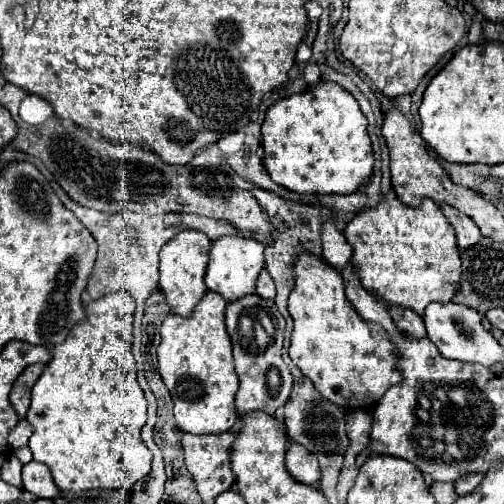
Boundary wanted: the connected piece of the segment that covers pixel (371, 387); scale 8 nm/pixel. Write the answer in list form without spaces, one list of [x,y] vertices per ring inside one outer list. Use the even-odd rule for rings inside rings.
[[[312,252],[298,254],[294,266],[294,290],[288,298],[288,310],[294,318],[294,332],[292,332],[292,344],[290,344],[290,358],[300,368],[304,376],[312,380],[316,390],[334,402],[340,408],[346,410],[358,410],[358,408],[374,408],[376,402],[382,398],[382,394],[400,382],[400,376],[396,374],[396,360],[392,354],[392,344],[388,342],[384,330],[380,326],[366,324],[356,310],[352,310],[346,294],[344,294],[344,282],[336,268],[332,268],[326,260],[314,256]]]

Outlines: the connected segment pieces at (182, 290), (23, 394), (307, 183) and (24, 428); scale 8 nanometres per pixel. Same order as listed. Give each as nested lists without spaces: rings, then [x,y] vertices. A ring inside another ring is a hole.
[[[182,230],[176,238],[168,240],[162,250],[160,250],[160,290],[166,296],[168,306],[172,308],[174,314],[188,316],[196,302],[206,294],[206,284],[204,284],[204,274],[206,274],[206,264],[208,264],[208,250],[210,250],[210,240],[204,232],[196,230]]]
[[[30,364],[20,376],[18,380],[14,382],[14,388],[12,388],[12,406],[16,406],[16,412],[20,418],[24,418],[28,406],[30,406],[30,398],[32,398],[32,386],[34,382],[38,380],[38,376],[42,374],[42,370],[46,368],[46,364]]]
[[[322,80],[310,86],[306,92],[292,94],[278,100],[266,110],[262,124],[262,146],[264,146],[264,166],[274,182],[294,192],[308,194],[350,194],[366,184],[372,176],[374,154],[370,136],[366,132],[366,118],[358,108],[358,102],[336,82]]]
[[[20,420],[20,422],[16,424],[16,428],[8,434],[8,446],[10,446],[10,450],[16,452],[18,448],[26,446],[30,434],[32,434],[32,426],[28,426],[26,420]]]

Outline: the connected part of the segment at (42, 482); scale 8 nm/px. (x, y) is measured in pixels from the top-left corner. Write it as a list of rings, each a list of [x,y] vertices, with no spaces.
[[[32,460],[22,466],[22,482],[24,490],[36,494],[38,498],[56,498],[58,496],[58,486],[52,482],[48,466]]]

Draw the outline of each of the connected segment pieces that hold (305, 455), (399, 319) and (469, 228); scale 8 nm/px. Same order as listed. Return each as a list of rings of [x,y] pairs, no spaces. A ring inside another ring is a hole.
[[[290,442],[288,452],[286,452],[286,466],[288,466],[288,472],[304,484],[316,486],[320,482],[322,472],[318,466],[318,458],[300,444]]]
[[[390,306],[390,316],[394,318],[396,326],[398,326],[404,334],[410,334],[410,336],[416,336],[416,338],[426,336],[422,316],[414,314],[412,310],[406,310],[406,308],[402,308],[402,306]]]
[[[444,204],[440,206],[446,220],[452,224],[452,228],[456,230],[456,238],[458,238],[458,246],[460,248],[468,248],[468,246],[474,246],[478,240],[480,240],[480,230],[478,226],[472,222],[472,218],[468,218],[466,214],[460,214],[458,208],[450,206],[450,204]]]

